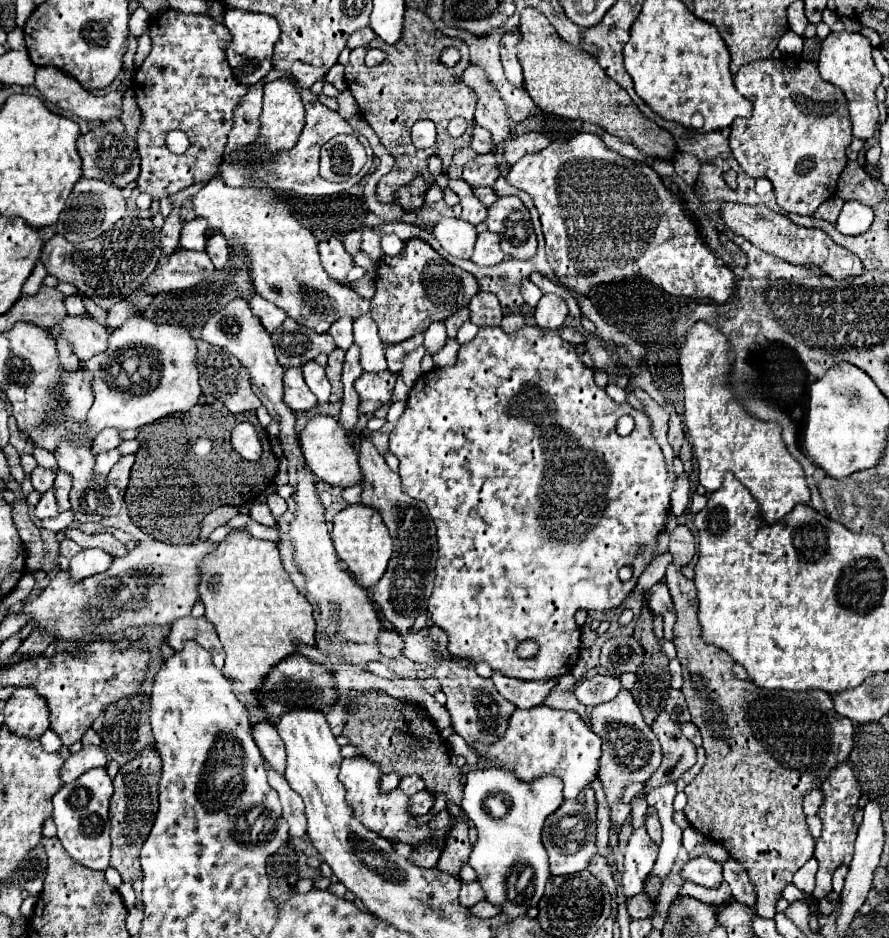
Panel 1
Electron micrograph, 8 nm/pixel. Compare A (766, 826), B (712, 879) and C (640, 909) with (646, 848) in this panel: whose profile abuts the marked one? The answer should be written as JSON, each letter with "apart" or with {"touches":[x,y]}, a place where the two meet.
{"A":"apart","B":"apart","C":{"touches":[634,895]}}

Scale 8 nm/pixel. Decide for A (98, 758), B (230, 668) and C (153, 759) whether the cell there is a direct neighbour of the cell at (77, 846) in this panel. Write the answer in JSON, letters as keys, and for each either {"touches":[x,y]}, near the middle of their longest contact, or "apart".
{"A":{"touches":[83,773]},"B":"apart","C":{"touches":[109,822]}}

